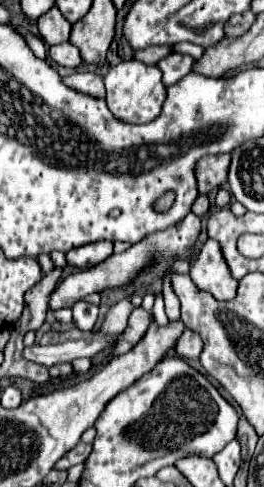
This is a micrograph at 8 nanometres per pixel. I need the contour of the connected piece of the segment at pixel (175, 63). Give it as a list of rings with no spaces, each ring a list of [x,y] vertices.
[[[167,55],[165,59],[161,59],[161,61],[157,63],[157,67],[159,67],[161,73],[163,73],[163,83],[165,83],[165,87],[177,83],[177,81],[183,79],[187,73],[191,73],[191,65],[193,65],[193,63],[195,63],[195,59],[189,57],[189,55]]]

